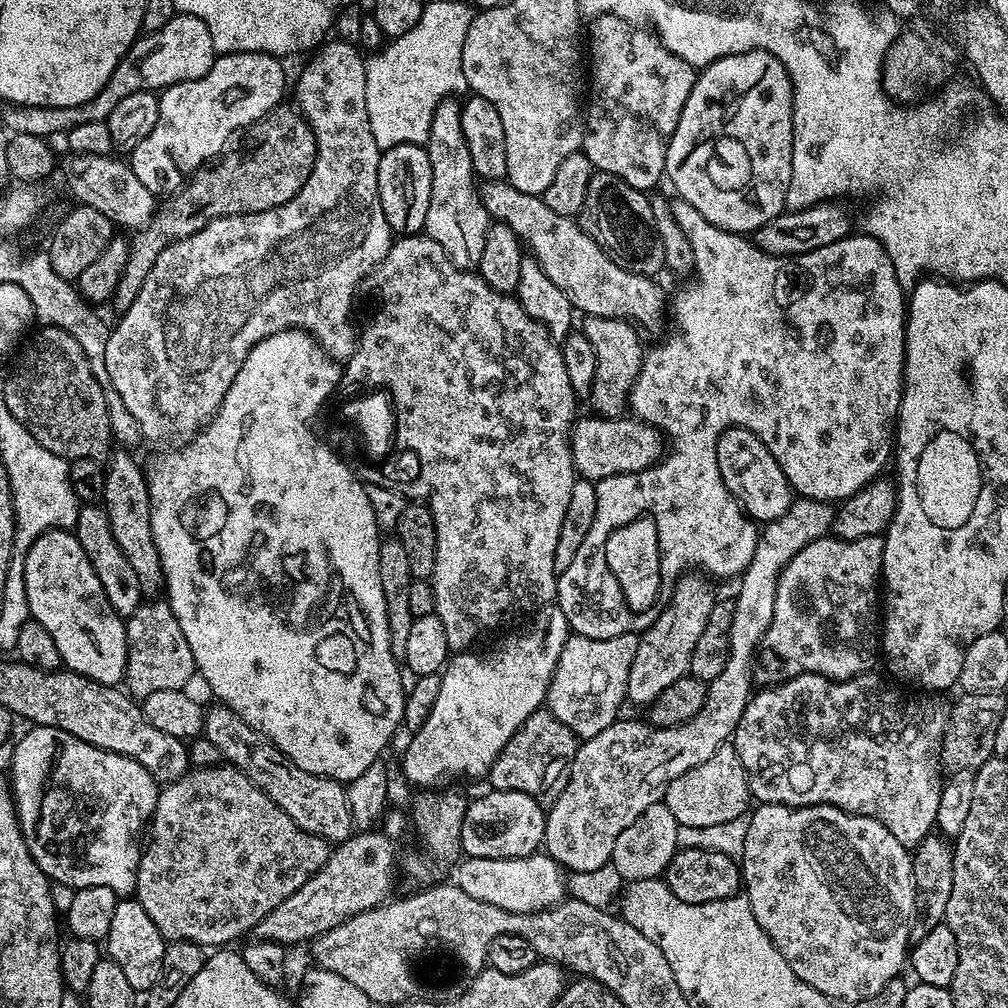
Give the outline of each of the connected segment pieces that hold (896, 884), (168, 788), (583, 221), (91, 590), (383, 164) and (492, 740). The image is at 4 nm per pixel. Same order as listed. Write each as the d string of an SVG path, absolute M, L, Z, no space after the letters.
M757 803L751 809L746 826L746 850L742 857L742 888L750 902L750 910L758 922L758 926L762 926L762 930L766 930L770 942L774 942L774 946L778 946L782 958L786 958L786 962L790 962L790 970L794 970L794 974L798 974L798 978L802 978L802 982L806 982L806 986L814 986L814 990L818 990L818 994L822 994L832 1001L833 1005L848 1004L848 1006L854 1006L858 1002L862 1002L862 998L874 998L874 994L878 994L882 990L882 986L886 986L886 982L897 979L903 973L900 972L903 968L905 971L906 961L910 956L910 930L912 929L912 920L916 916L916 883L912 877L912 858L909 849L904 848L902 842L898 842L898 838L894 838L894 834L890 834L890 830L886 830L886 826L882 826L882 822L878 822L874 818L859 816L853 812L844 812L842 809L829 804L811 804L801 808L791 808L785 804Z
M231 766L192 768L182 778L173 780L172 783L165 784L160 788L156 809L153 810L150 821L150 835L140 854L134 898L140 903L142 910L146 910L146 914L150 914L150 922L154 922L154 926L158 926L165 941L189 940L195 944L203 944L205 949L216 950L221 946L231 945L228 943L238 939L243 932L251 933L256 924L262 922L262 918L266 918L266 914L270 914L270 910L274 910L274 906L278 906L278 902L282 902L282 898L290 898L290 894L294 894L294 890L298 890L298 886L302 886L302 882L306 882L313 872L326 863L329 851L329 841L309 832L303 832L292 821L290 814L283 812L262 789L254 786L254 782L250 782L250 778L246 778L244 772Z
M593 171L578 223L583 232L590 234L590 238L594 238L598 246L602 246L604 253L612 257L613 262L622 266L622 270L655 277L656 271L664 268L662 238L658 238L658 230L654 226L650 199L634 186L622 182L622 178Z
M62 528L38 537L26 554L24 581L29 617L46 626L58 645L63 667L99 684L123 681L128 649L125 621L110 606L78 538Z
M403 144L383 149L378 162L378 194L382 202L382 214L386 214L386 222L393 233L414 236L424 232L431 185L432 171L427 147Z
M555 602L539 608L533 620L536 621L525 632L513 631L508 634L513 636L506 637L489 652L457 652L449 659L440 676L442 690L438 690L434 710L430 710L430 718L422 722L419 730L411 733L412 741L404 752L404 776L410 783L417 784L417 789L432 790L447 785L444 784L447 780L456 780L464 775L487 777L506 742L510 742L522 722L526 722L526 718L530 718L530 714L534 714L545 703L552 671L558 666L558 658L569 638L570 629L566 614L562 614Z

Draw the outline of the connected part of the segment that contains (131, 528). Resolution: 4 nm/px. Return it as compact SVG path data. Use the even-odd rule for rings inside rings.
M117 447L106 460L106 486L104 487L104 499L102 507L104 513L110 518L110 530L114 533L114 542L118 542L122 555L126 557L126 562L134 566L134 574L138 574L140 591L145 597L155 597L164 585L164 571L162 562L158 558L158 546L154 546L154 530L150 526L150 490L148 489L148 478L145 469L140 468L140 464L135 460L133 453L129 449Z

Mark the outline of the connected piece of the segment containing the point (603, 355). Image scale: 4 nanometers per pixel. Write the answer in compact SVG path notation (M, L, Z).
M590 316L583 321L582 331L590 338L590 346L594 348L594 386L590 403L591 411L597 416L616 418L620 411L628 408L628 396L632 393L634 382L640 373L640 364L644 360L645 345L640 345L641 333L635 324L628 324L618 318L602 318Z

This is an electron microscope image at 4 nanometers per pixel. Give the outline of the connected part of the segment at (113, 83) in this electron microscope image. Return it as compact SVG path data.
M177 13L161 30L143 33L137 37L130 50L122 56L110 82L106 84L89 102L70 107L21 107L7 105L2 110L1 124L9 133L37 134L44 139L54 134L63 135L68 130L85 125L86 122L107 121L112 110L127 95L140 92L160 92L178 82L202 78L209 72L217 58L210 30L200 18Z

